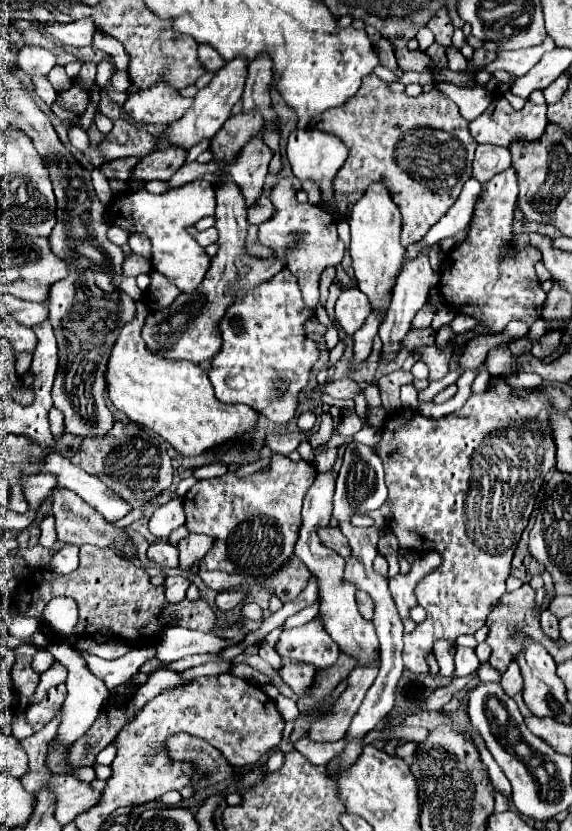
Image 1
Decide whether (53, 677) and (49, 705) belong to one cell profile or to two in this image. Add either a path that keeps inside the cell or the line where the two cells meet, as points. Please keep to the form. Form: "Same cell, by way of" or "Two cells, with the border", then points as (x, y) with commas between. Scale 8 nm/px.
Two cells, with the border (29, 704), (41, 701), (46, 696), (47, 690), (50, 690), (51, 688), (60, 685), (66, 685)

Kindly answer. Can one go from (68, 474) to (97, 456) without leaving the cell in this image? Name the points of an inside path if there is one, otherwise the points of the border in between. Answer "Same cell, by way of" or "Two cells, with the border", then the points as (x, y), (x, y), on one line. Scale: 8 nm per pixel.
Two cells, with the border (71, 459), (75, 466), (78, 466), (85, 472), (92, 473), (93, 476), (97, 476), (101, 482), (106, 484)

